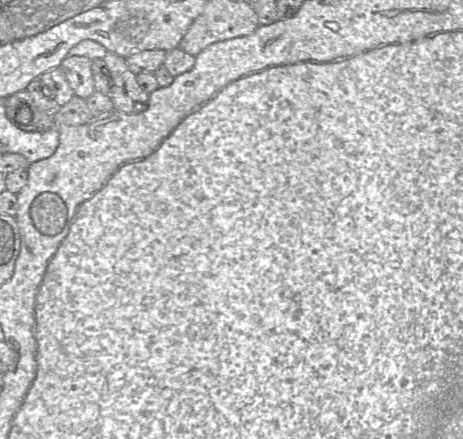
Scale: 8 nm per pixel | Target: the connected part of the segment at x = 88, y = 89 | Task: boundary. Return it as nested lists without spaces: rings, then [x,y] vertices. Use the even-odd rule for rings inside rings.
[[[67,56],[60,64],[74,95],[87,99],[95,92],[92,60],[84,56]]]

